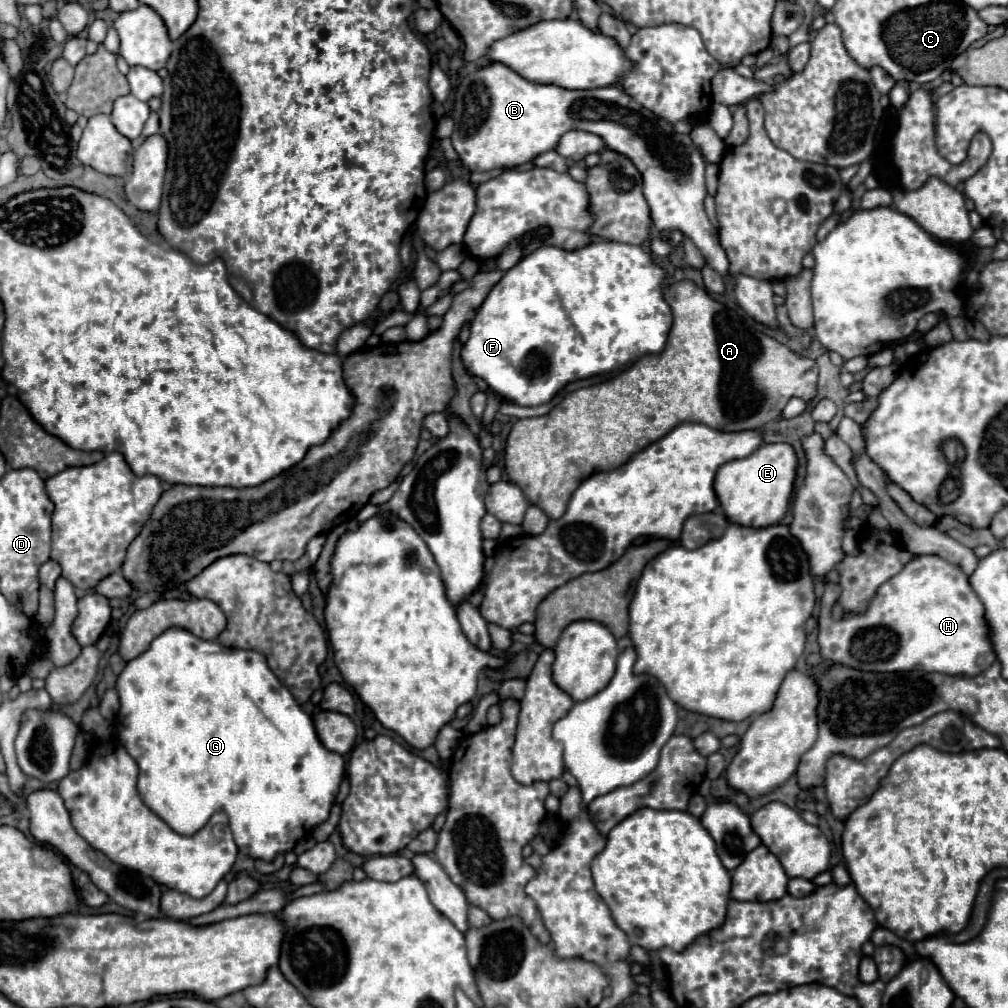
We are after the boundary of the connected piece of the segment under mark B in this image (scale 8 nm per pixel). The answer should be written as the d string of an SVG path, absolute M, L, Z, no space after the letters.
M488 63L462 79L456 89L452 119L456 127L450 141L458 159L462 167L478 173L530 163L538 155L556 149L560 137L572 129L600 135L610 149L630 157L642 173L644 197L650 205L654 227L658 231L680 229L694 241L712 269L722 277L728 275L728 257L704 211L706 159L688 135L678 135L668 121L644 109L620 85L570 91L530 83L502 63Z

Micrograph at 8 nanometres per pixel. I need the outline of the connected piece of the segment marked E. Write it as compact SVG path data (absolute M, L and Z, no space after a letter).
M788 443L760 445L750 457L724 463L714 477L714 491L730 523L746 527L776 525L788 511L796 475L796 453Z

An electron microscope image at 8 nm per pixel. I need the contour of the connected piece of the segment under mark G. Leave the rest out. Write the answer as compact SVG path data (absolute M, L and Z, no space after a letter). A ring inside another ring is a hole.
M170 627L150 643L146 653L138 655L136 659L126 663L124 671L116 679L116 691L120 697L120 711L118 711L114 725L118 731L120 743L126 747L126 751L134 757L134 761L140 767L138 793L140 793L142 801L158 817L162 817L162 821L166 821L170 825L170 829L174 829L176 833L194 835L196 831L200 831L208 823L208 819L216 811L224 811L228 815L228 825L230 825L230 831L234 835L238 849L252 859L272 861L278 853L292 851L298 839L308 837L316 825L320 825L328 819L330 807L332 807L332 803L338 795L338 787L344 779L344 757L338 753L330 753L318 741L312 719L300 709L300 705L294 701L290 691L268 669L266 659L260 653L248 651L248 649L230 649L230 647L224 647L216 641L204 641L200 637L194 637L186 629Z

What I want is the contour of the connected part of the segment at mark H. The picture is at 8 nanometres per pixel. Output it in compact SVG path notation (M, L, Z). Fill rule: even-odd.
M920 555L906 563L898 575L878 587L878 593L872 597L864 613L846 613L842 619L834 621L822 605L818 615L818 645L822 657L830 661L848 665L852 669L880 673L920 669L926 673L974 677L996 661L992 643L988 639L988 625L984 621L984 605L972 591L962 569L942 561L942 557L936 555Z

